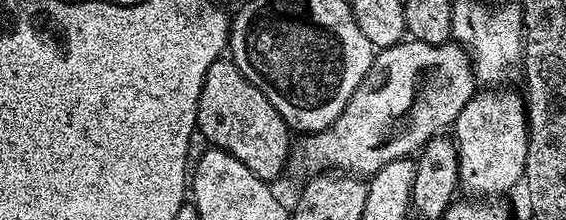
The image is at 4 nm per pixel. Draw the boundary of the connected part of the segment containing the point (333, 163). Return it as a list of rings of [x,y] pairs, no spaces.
[[[408,38],[402,43],[394,43],[391,47],[382,48],[372,58],[369,73],[363,78],[363,84],[353,93],[353,97],[349,97],[349,101],[345,105],[341,117],[337,117],[337,121],[333,121],[331,127],[327,127],[323,131],[308,134],[304,138],[307,140],[303,143],[303,167],[307,171],[311,171],[307,173],[327,173],[334,169],[336,172],[350,173],[356,177],[376,175],[382,167],[389,165],[389,161],[397,161],[398,159],[414,156],[433,136],[446,132],[454,124],[455,119],[461,113],[461,109],[465,109],[465,105],[476,94],[477,80],[475,78],[475,69],[471,61],[471,56],[468,55],[467,48],[459,46],[454,41],[448,41],[441,45],[425,45],[425,41]]]

